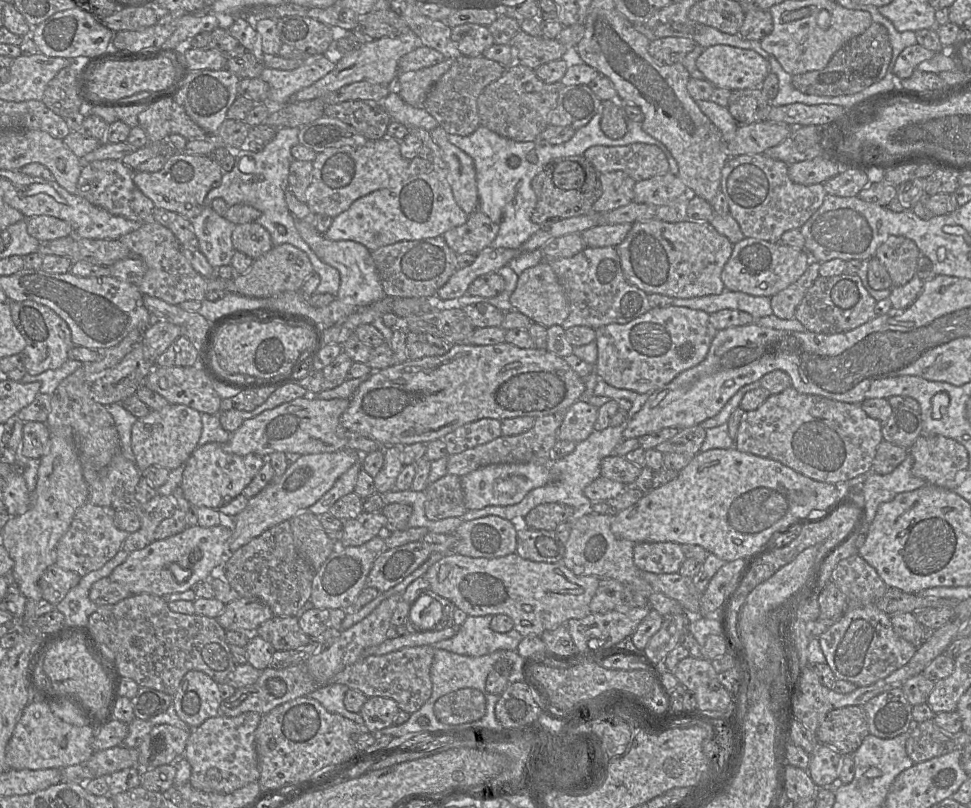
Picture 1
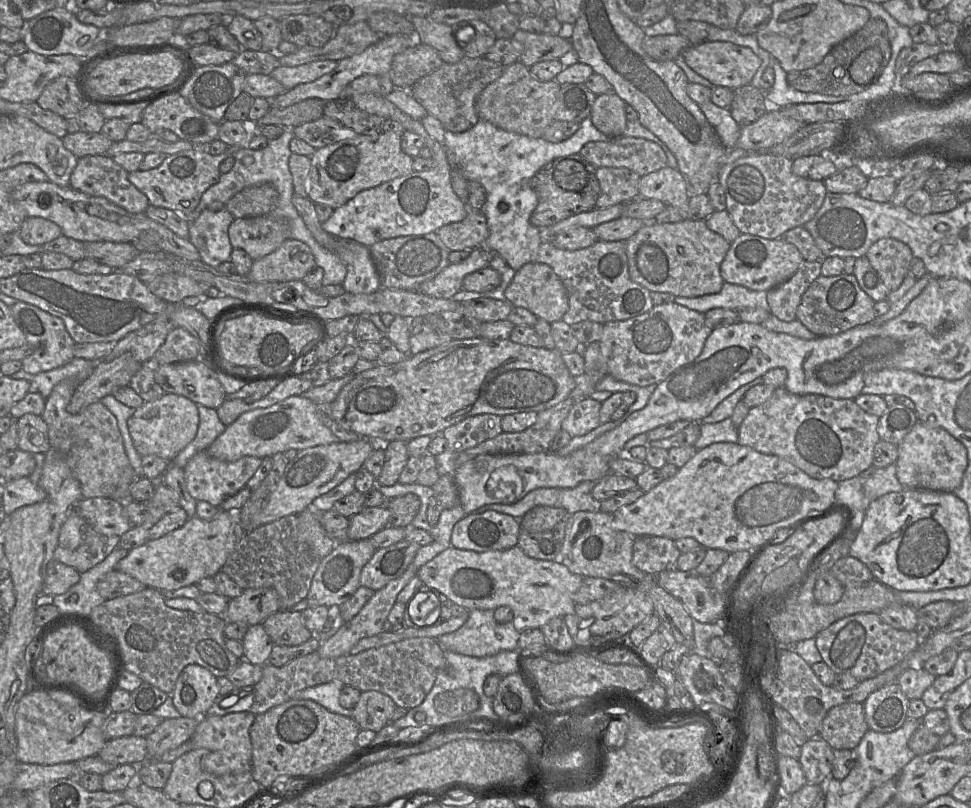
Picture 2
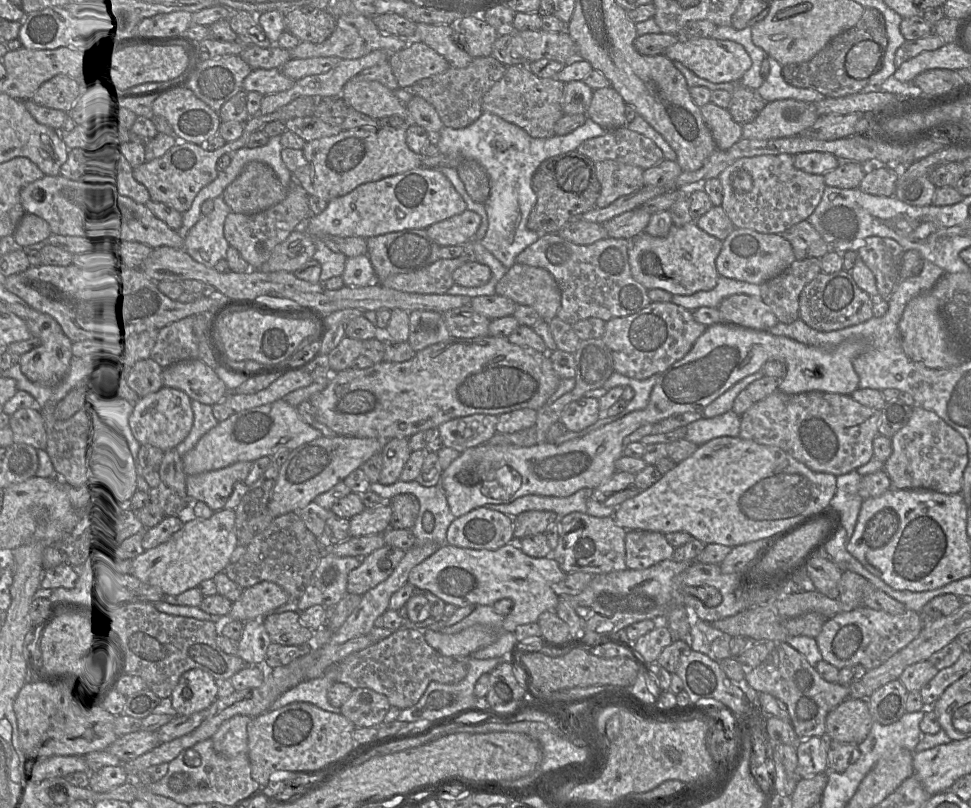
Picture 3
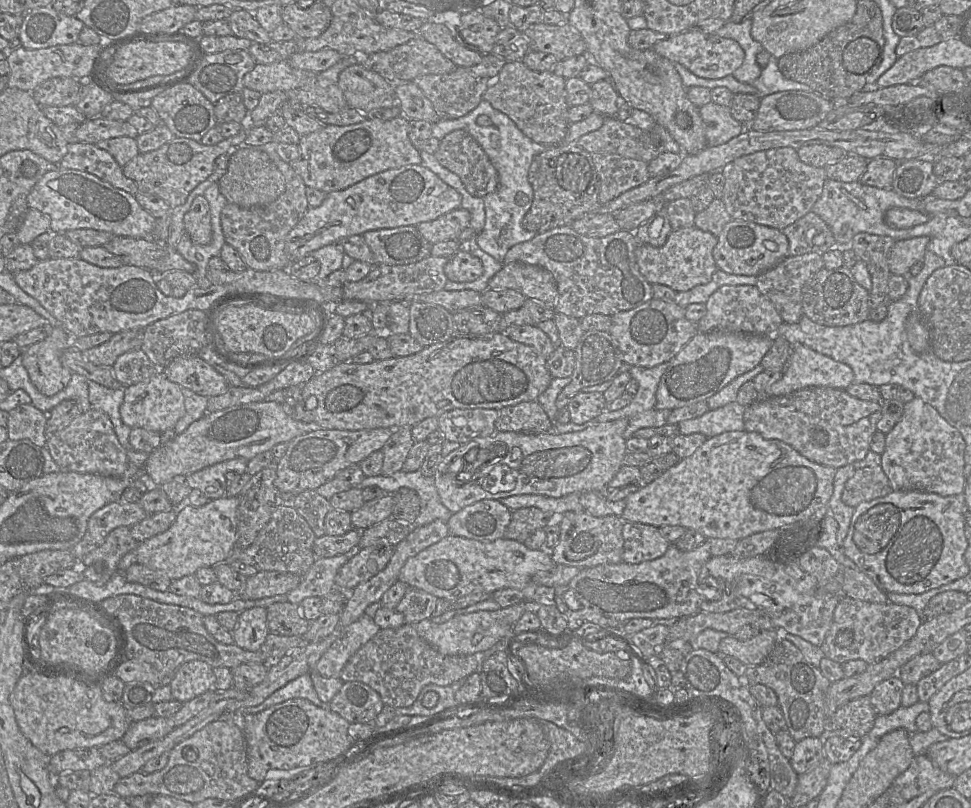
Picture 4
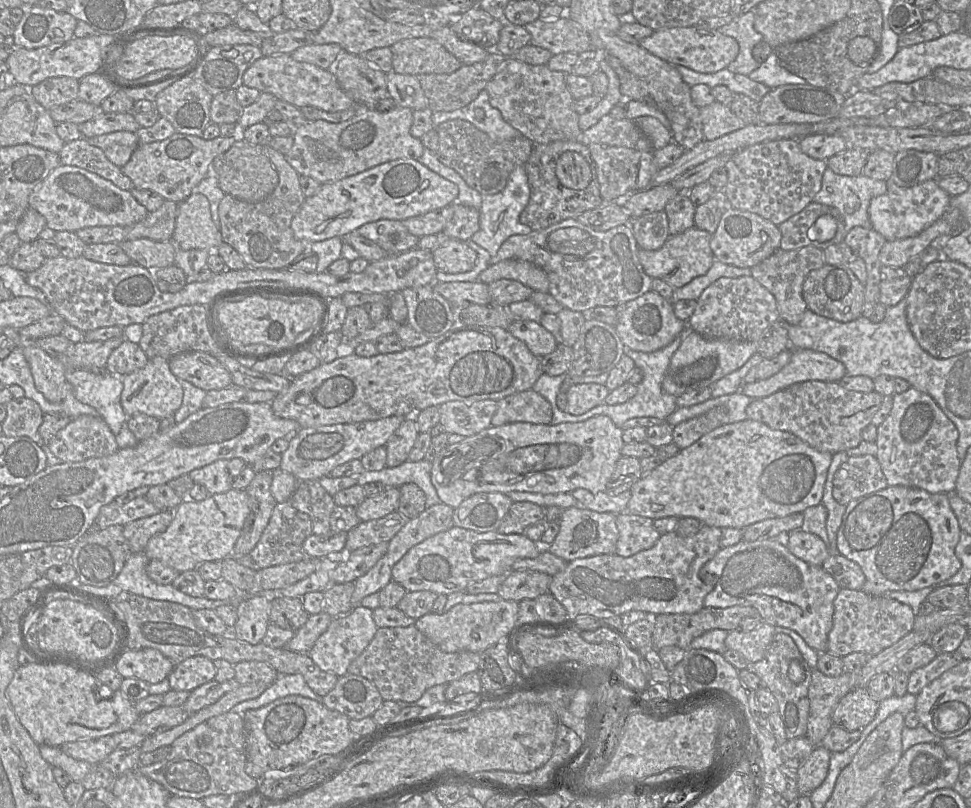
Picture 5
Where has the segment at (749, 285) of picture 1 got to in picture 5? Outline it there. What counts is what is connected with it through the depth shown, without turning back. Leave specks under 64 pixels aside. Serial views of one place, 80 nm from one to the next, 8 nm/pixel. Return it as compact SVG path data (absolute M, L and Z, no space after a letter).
M728 205L716 231L712 234L710 248L715 259L739 268L752 268L780 249L781 232L778 226L758 214L738 210Z

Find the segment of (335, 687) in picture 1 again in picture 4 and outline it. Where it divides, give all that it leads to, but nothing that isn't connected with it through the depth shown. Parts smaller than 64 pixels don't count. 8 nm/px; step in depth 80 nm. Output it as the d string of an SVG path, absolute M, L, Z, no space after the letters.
M303 674L288 682L280 689L273 692L264 702L257 706L250 706L243 709L243 714L258 713L273 705L284 701L304 698L323 709L330 709L329 703L321 701L314 689L310 674Z

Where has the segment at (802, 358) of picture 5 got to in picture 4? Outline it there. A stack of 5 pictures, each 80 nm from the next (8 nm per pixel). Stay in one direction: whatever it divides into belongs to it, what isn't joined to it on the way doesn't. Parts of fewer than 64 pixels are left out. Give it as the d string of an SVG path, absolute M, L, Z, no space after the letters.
M800 343L791 344L791 355L782 377L763 392L757 392L756 400L764 400L774 396L781 396L806 387L831 387L846 389L855 380L853 370L847 364L833 360Z

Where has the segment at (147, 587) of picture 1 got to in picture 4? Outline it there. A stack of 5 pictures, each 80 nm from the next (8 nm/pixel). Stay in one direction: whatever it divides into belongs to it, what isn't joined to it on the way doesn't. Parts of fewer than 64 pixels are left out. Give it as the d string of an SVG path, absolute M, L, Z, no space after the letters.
M224 496L196 507L175 507L174 523L165 532L138 544L135 549L137 563L161 572L172 581L195 575L198 569L223 563L234 550L238 526L238 497Z

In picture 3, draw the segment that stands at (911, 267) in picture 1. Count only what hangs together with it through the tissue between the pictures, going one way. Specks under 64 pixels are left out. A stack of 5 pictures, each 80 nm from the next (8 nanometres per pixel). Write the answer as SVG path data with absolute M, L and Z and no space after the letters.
M869 236L858 250L858 256L872 271L879 296L888 299L900 280L903 247L888 237Z

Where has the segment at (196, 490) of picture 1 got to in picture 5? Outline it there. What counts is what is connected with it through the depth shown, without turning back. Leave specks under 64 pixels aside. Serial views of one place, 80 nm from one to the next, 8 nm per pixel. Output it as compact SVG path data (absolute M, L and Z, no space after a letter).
M240 458L217 460L194 469L189 476L195 484L204 486L210 495L225 493L232 488L235 478L246 466Z

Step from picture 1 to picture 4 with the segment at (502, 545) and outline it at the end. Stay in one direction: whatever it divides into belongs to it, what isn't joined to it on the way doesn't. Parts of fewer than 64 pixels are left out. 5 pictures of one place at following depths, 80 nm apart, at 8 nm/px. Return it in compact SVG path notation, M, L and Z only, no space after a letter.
M483 499L453 513L448 521L449 533L478 541L504 538L512 511L496 499Z

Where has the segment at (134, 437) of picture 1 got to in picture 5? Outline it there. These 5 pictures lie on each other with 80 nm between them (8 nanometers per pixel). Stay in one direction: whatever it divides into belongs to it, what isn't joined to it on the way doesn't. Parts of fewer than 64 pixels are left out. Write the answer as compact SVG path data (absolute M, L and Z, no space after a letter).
M159 356L151 358L145 367L123 376L121 380L121 405L128 417L142 413L161 420L174 415L182 404L183 388L169 368L169 359Z

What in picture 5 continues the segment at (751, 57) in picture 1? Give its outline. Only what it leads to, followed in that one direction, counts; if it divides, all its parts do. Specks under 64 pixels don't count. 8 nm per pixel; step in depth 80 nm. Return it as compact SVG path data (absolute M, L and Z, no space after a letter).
M705 23L656 30L651 36L641 40L639 45L674 66L682 65L699 73L714 73L725 69L739 53L739 44L734 38Z

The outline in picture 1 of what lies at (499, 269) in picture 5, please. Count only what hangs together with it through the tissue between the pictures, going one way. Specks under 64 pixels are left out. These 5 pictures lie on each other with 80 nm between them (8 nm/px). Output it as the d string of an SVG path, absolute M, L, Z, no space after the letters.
M546 261L524 270L518 276L516 288L510 296L510 303L517 311L527 316L532 323L546 328L562 325L569 315L569 304L565 292Z

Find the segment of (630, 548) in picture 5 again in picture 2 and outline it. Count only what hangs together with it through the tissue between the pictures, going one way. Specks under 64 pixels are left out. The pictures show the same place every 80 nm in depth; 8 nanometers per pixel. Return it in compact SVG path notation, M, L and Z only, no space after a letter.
M635 536L632 563L644 572L658 574L675 569L681 553L672 539L662 536Z

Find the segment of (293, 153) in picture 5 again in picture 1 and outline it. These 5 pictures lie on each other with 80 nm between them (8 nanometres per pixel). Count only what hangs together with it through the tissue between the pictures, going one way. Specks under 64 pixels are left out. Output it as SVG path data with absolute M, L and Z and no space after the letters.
M386 135L379 140L368 140L364 146L328 148L317 153L311 181L306 190L307 205L316 214L335 218L351 204L376 190L399 185L409 177L410 161L400 153L400 141Z

